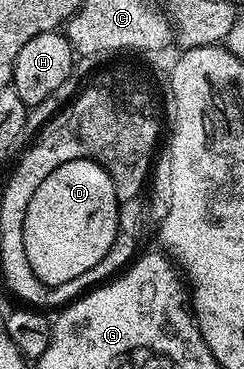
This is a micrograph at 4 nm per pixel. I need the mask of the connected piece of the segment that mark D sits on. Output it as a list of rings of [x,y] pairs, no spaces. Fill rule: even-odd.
[[[72,159],[72,163],[60,163],[48,179],[36,187],[36,195],[28,199],[28,211],[24,215],[24,246],[32,270],[46,284],[68,283],[84,271],[89,271],[108,255],[118,234],[118,210],[120,202],[112,175],[98,161]]]

